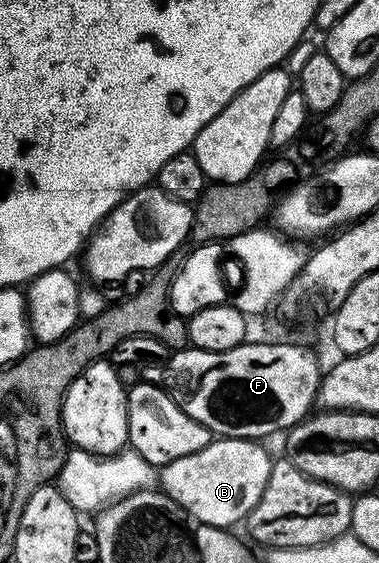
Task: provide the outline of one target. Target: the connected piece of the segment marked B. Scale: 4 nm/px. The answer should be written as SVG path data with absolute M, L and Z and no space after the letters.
M216 437L201 452L193 452L189 456L181 456L181 460L173 460L168 466L162 467L162 493L175 501L189 516L201 520L210 526L231 528L234 522L242 523L251 510L261 500L265 492L265 484L269 480L272 455L267 455L266 445L249 438L220 438Z

